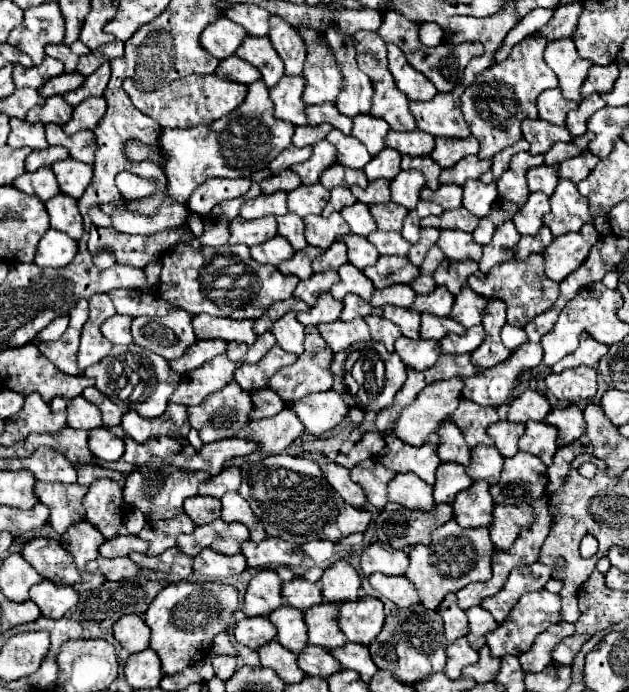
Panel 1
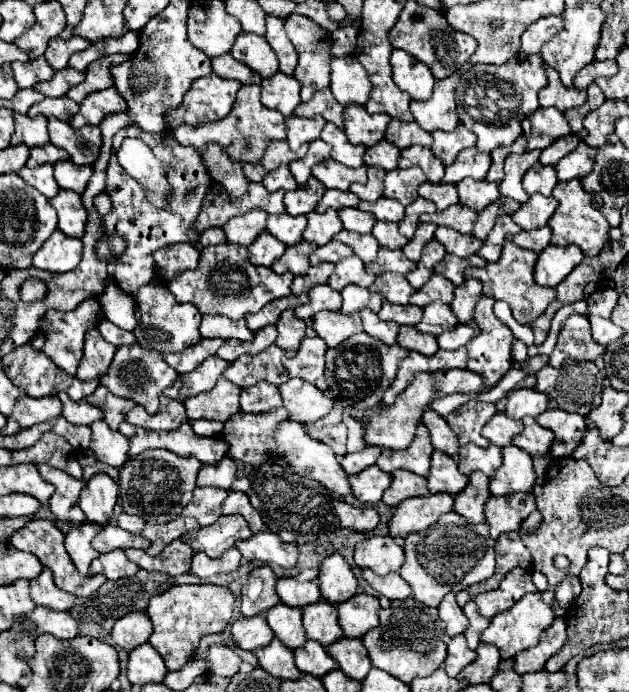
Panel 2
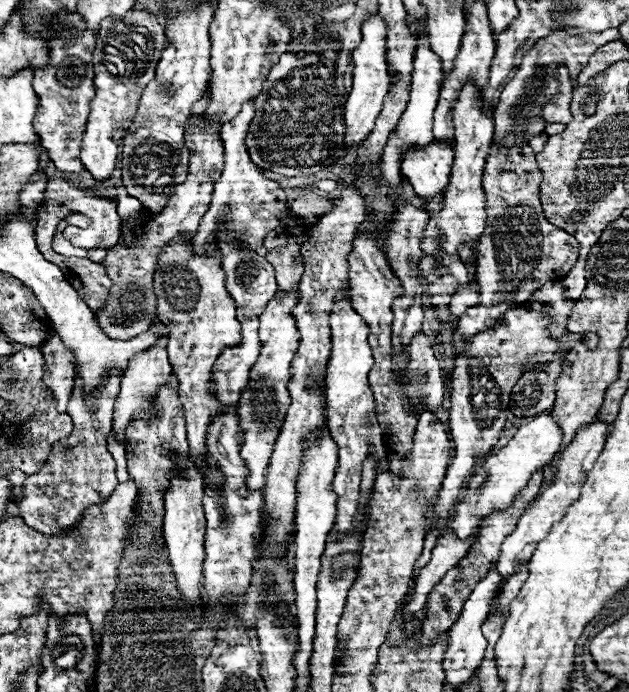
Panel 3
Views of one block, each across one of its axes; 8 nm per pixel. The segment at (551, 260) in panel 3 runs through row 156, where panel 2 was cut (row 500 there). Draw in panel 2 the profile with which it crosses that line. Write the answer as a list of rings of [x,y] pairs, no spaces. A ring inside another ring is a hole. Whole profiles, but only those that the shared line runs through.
[[[514,492],[508,496],[490,496],[486,502],[486,522],[490,536],[496,540],[502,532],[520,530],[526,516],[536,510],[532,492]]]

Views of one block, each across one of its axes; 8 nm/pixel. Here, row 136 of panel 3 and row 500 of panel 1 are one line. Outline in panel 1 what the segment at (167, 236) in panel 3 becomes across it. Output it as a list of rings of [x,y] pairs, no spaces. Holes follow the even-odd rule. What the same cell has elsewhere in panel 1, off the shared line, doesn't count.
[[[192,496],[184,502],[184,512],[192,518],[194,524],[210,524],[212,520],[220,518],[220,500],[212,496]]]

